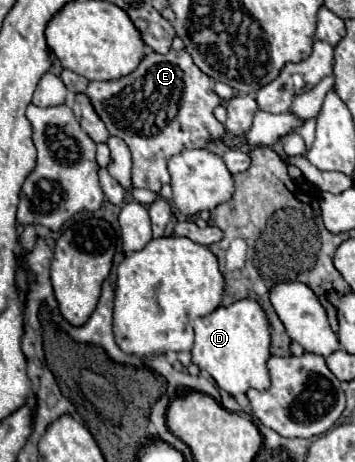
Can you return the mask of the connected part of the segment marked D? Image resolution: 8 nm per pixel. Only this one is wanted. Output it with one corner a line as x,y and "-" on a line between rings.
241,299
195,321
195,345
191,349
191,359
231,395
245,393
251,387
263,391
271,383
267,373
267,359
271,355
269,343
271,337
265,311
257,301

